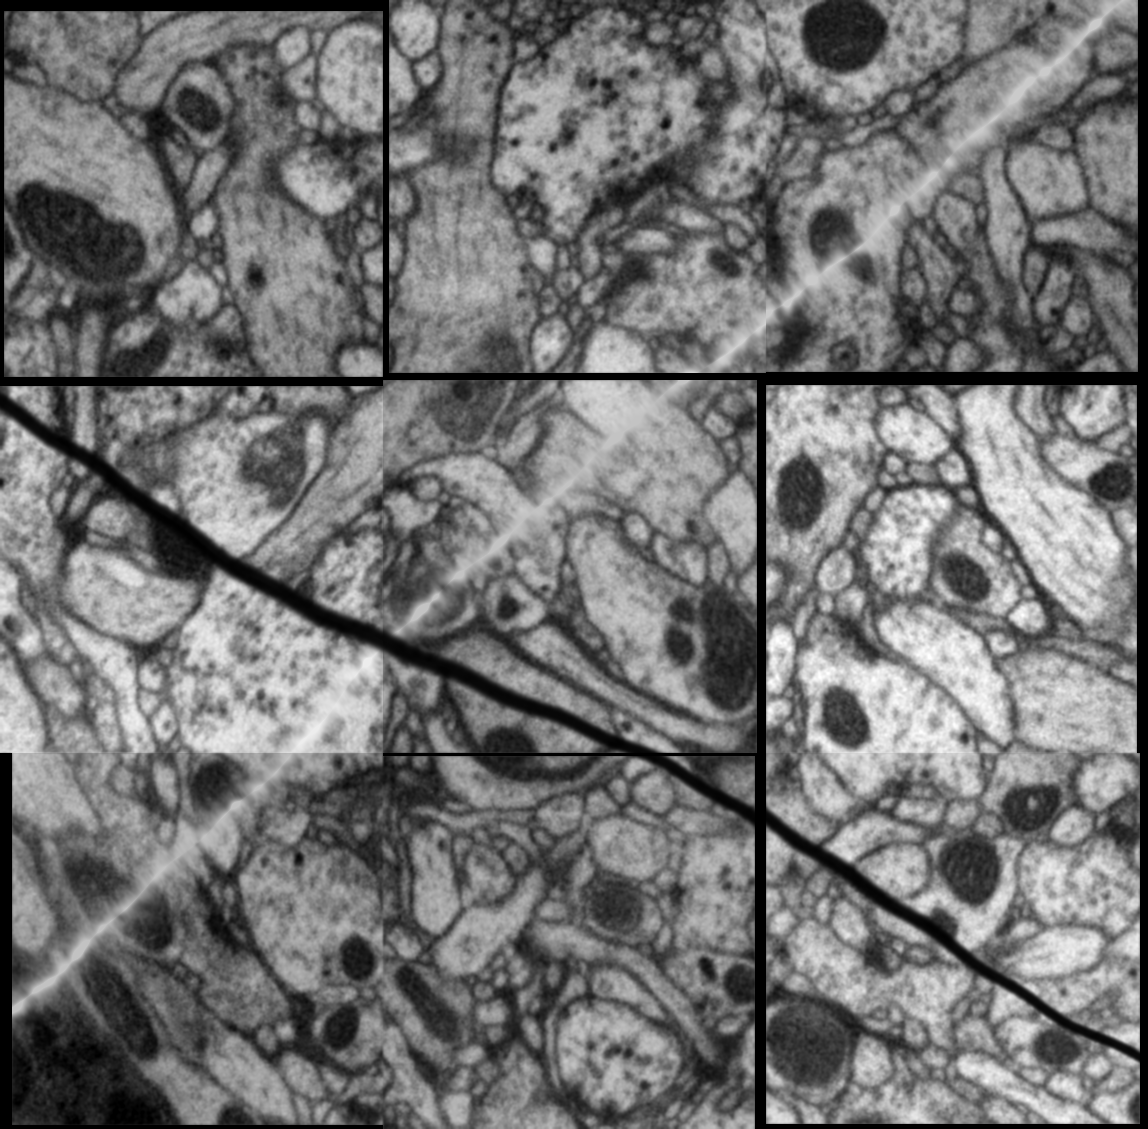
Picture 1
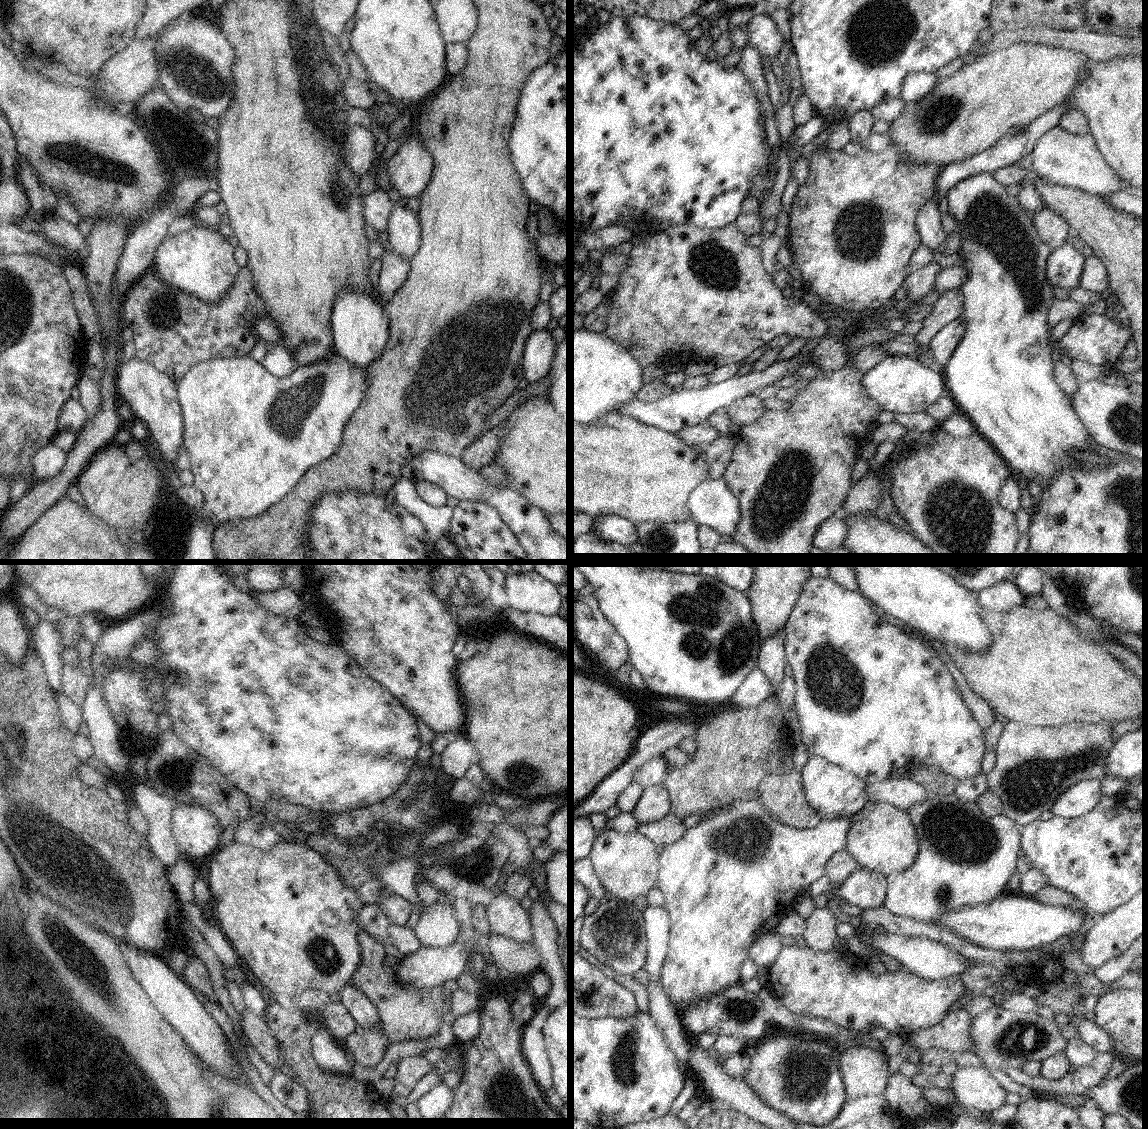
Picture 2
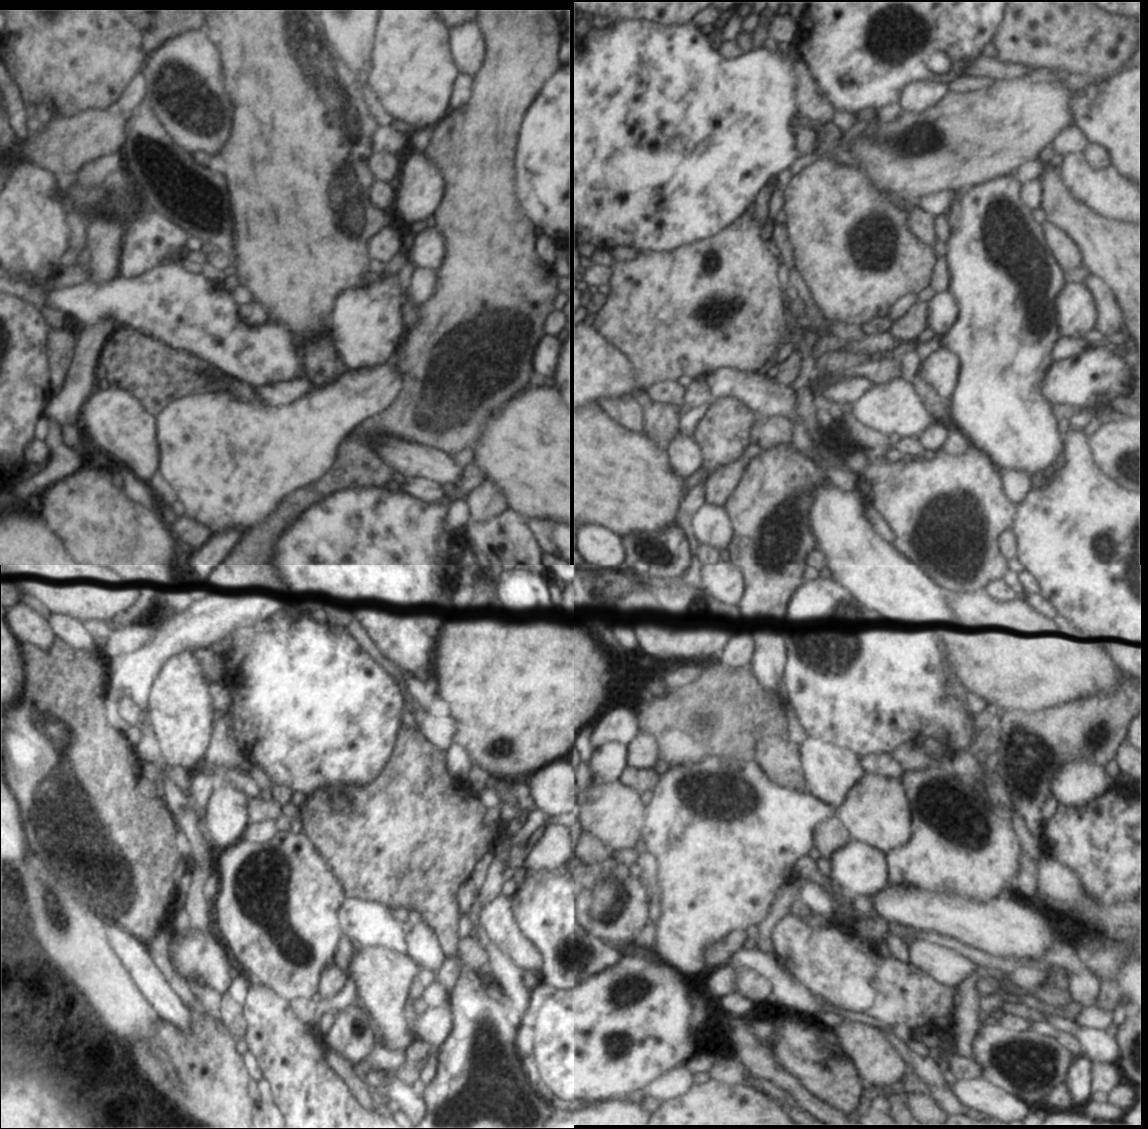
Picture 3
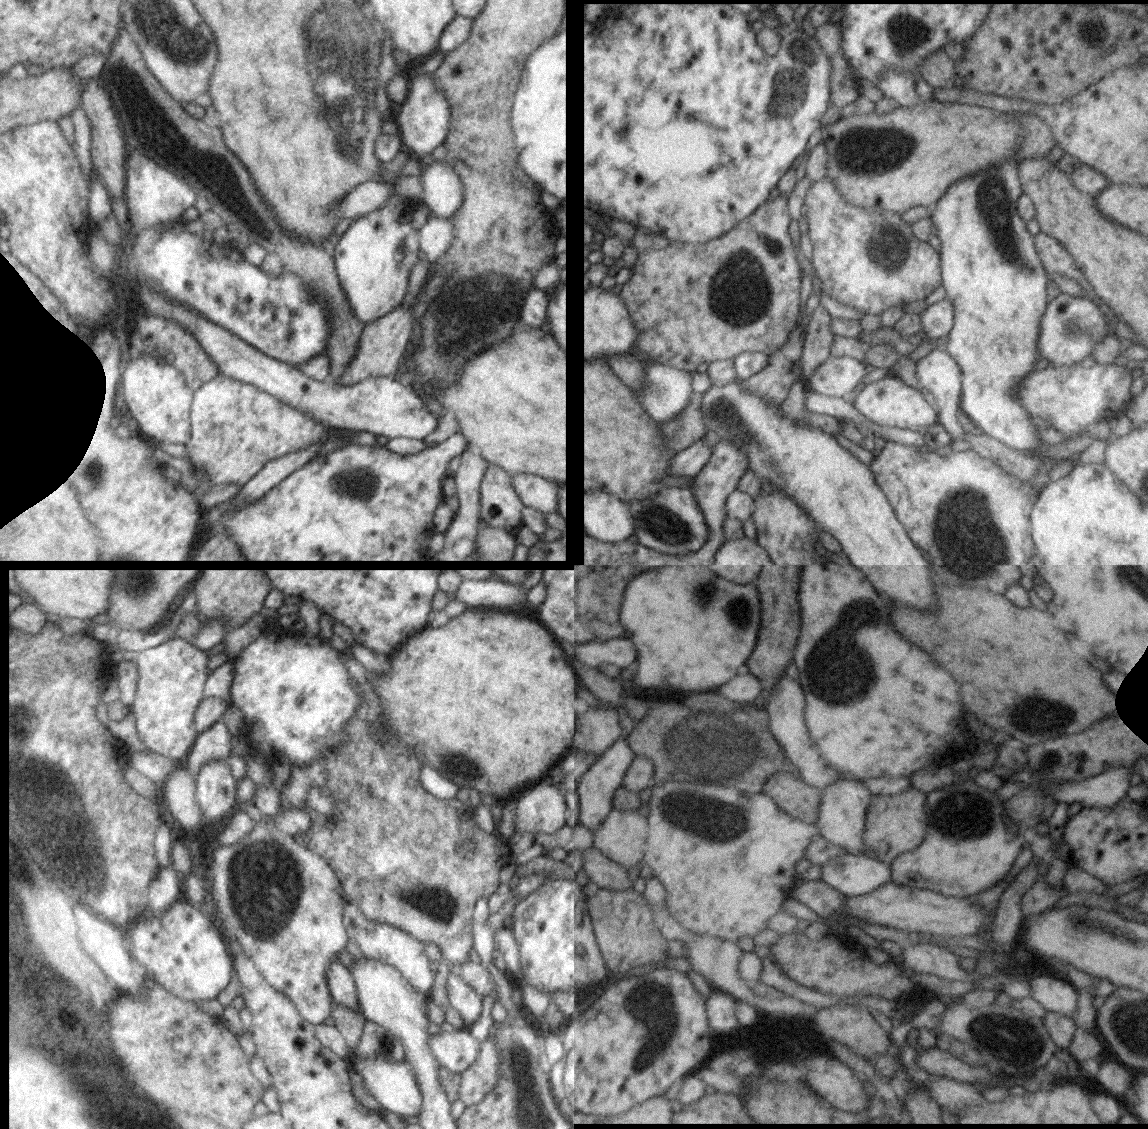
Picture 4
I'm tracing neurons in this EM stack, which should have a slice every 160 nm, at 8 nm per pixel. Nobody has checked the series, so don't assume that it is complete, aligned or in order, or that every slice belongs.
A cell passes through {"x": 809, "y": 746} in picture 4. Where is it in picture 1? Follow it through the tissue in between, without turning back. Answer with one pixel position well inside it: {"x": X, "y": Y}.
{"x": 780, "y": 650}

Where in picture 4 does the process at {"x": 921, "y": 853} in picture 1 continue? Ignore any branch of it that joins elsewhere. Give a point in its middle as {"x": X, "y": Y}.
{"x": 895, "y": 827}

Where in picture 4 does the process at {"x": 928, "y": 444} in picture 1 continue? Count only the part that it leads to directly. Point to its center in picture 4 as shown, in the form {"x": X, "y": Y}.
{"x": 892, "y": 403}

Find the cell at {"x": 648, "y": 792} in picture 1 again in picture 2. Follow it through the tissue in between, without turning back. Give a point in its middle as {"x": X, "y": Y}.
{"x": 654, "y": 804}

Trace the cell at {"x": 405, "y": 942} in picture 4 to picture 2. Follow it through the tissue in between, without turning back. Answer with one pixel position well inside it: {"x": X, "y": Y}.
{"x": 373, "y": 920}

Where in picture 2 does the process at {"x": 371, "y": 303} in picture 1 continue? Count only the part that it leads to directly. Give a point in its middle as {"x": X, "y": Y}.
{"x": 395, "y": 271}

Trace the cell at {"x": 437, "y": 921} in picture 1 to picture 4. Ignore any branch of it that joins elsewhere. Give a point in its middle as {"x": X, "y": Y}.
{"x": 467, "y": 1002}

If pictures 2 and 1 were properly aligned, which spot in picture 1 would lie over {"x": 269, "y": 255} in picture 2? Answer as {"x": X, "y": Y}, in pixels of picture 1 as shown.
{"x": 260, "y": 291}

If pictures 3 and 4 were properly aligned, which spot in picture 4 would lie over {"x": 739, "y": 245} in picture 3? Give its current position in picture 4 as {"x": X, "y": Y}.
{"x": 764, "y": 238}

